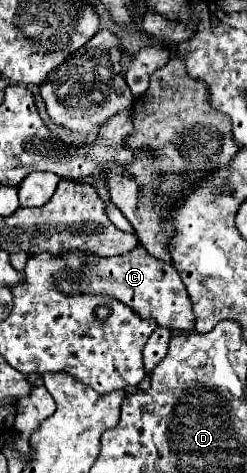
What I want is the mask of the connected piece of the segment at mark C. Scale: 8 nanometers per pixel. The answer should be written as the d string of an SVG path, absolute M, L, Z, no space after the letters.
M137 247L131 253L119 255L119 257L103 257L97 259L93 271L85 271L85 275L75 281L75 275L67 275L59 287L67 293L111 293L121 303L129 305L137 315L143 319L155 319L159 327L177 329L177 331L193 331L195 327L195 315L191 311L191 299L187 295L187 289L179 277L179 271L163 263L147 253L145 247Z

